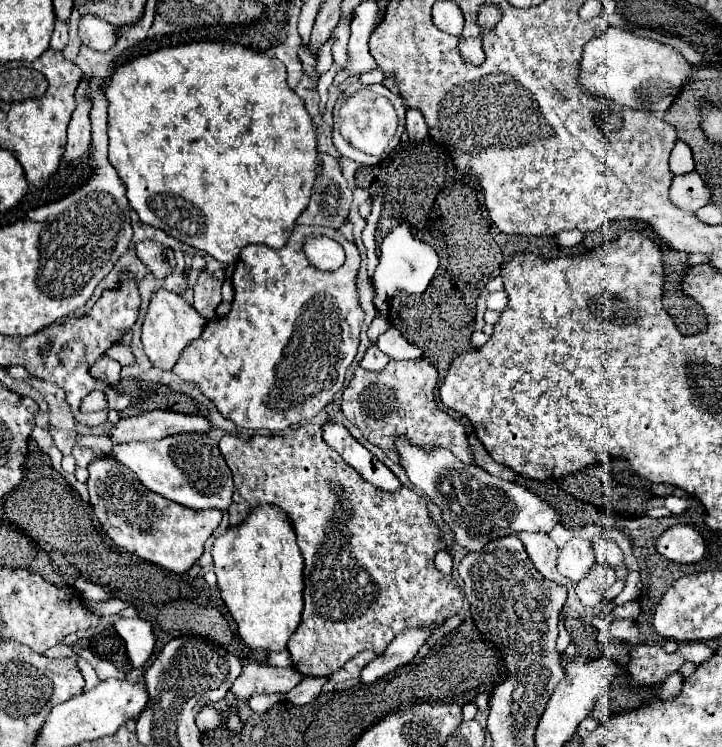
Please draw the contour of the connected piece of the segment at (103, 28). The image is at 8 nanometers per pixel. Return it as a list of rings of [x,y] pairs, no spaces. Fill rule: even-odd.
[[[82,16],[78,32],[82,42],[94,50],[110,50],[118,42],[118,28],[94,16]]]

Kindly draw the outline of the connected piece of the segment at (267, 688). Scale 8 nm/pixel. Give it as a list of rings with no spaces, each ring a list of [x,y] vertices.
[[[248,664],[232,684],[232,692],[240,700],[248,700],[252,694],[274,694],[288,692],[298,686],[306,676],[294,668],[276,668],[266,664]]]

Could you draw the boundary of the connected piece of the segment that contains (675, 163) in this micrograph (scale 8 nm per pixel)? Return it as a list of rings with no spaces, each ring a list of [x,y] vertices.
[[[678,140],[678,144],[672,148],[670,154],[670,170],[674,176],[682,176],[694,170],[694,160],[692,160],[692,152],[690,146],[684,144],[682,140]]]

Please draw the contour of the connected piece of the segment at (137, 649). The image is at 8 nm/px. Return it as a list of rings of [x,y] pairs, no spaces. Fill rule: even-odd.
[[[120,618],[114,622],[114,628],[126,644],[126,656],[132,668],[142,668],[152,656],[154,648],[152,624],[142,618]]]

